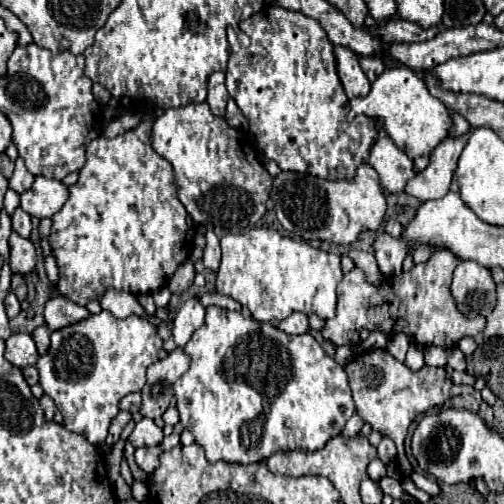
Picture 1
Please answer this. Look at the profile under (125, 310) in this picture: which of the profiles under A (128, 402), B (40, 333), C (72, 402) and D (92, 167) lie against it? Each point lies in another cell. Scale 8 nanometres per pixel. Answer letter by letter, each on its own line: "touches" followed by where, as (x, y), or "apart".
A: apart
B: apart
C: touches (124, 317)
D: touches (117, 290)

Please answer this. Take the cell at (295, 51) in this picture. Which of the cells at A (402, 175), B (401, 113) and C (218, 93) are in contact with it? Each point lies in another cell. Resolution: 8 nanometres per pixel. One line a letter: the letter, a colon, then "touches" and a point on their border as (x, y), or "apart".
A: touches (371, 147)
B: touches (359, 114)
C: touches (225, 85)

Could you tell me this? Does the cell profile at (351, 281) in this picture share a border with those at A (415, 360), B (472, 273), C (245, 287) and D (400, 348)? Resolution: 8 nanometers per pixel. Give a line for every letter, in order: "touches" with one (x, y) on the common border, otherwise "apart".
A: touches (418, 345)
B: touches (455, 298)
C: touches (336, 299)
D: touches (403, 333)

